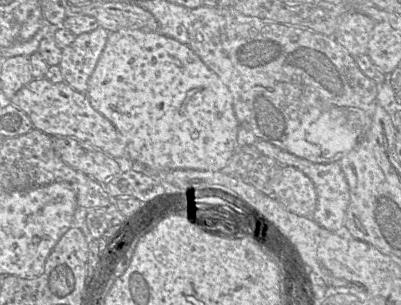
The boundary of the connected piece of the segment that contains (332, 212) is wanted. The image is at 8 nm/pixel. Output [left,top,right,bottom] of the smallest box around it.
[254,140,350,231]

